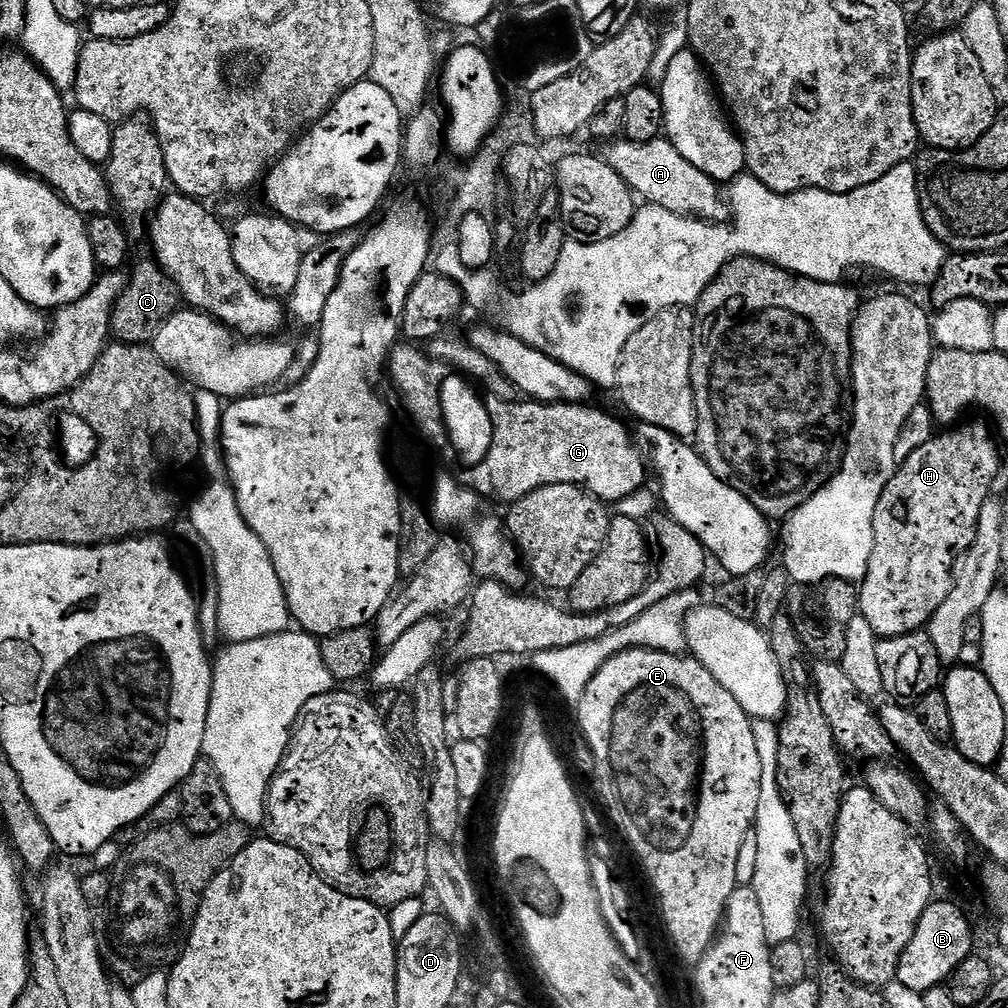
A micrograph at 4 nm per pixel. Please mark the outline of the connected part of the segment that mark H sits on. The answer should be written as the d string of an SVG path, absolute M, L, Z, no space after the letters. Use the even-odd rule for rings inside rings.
M968 424L965 428L956 426L933 435L926 446L914 450L910 458L899 461L886 490L878 498L872 519L874 550L858 588L859 615L870 622L877 638L921 631L938 610L938 606L946 602L946 594L950 594L952 589L952 569L961 554L974 542L980 511L990 498L991 492L988 491L1000 472L997 441L993 429L985 424Z

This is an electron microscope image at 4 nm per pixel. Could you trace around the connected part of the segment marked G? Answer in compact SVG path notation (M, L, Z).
M508 402L503 405L501 412L498 410L492 412L493 420L493 444L490 446L489 453L486 454L484 463L478 468L480 480L471 481L470 487L477 496L487 498L487 496L497 496L500 500L508 500L507 502L515 502L520 500L526 494L530 494L534 490L538 490L542 486L550 486L551 484L577 484L579 488L586 492L591 492L600 500L605 502L619 502L627 498L627 496L635 496L640 488L645 487L644 480L644 464L646 468L646 460L642 455L641 449L634 443L633 437L630 435L630 428L623 424L620 420L615 420L608 412L603 412L600 408L588 408L587 403L583 404L542 404L539 402Z

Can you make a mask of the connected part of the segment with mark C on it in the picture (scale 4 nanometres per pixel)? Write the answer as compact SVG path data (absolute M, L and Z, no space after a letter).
M148 258L133 270L132 276L130 272L127 277L124 290L112 311L111 335L121 344L151 345L158 330L181 304L182 297L176 283L164 273L155 259Z

